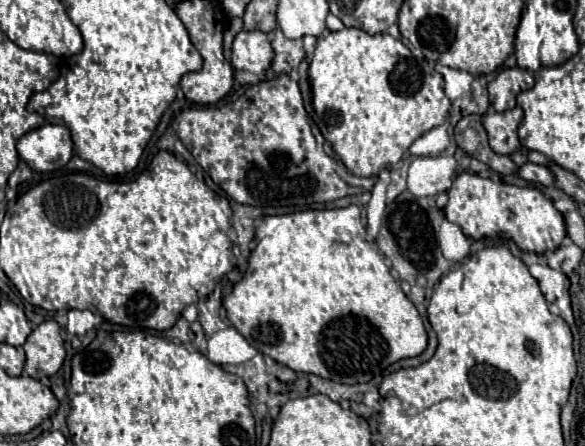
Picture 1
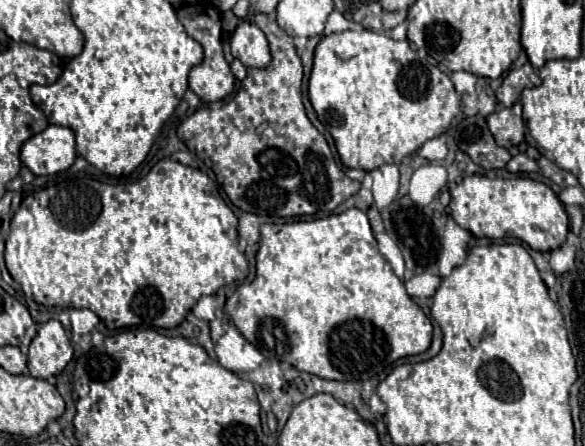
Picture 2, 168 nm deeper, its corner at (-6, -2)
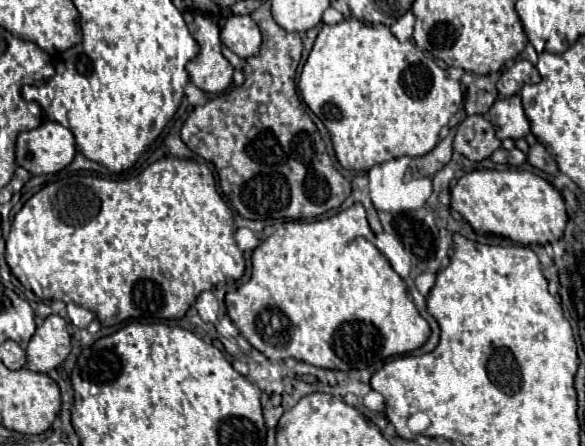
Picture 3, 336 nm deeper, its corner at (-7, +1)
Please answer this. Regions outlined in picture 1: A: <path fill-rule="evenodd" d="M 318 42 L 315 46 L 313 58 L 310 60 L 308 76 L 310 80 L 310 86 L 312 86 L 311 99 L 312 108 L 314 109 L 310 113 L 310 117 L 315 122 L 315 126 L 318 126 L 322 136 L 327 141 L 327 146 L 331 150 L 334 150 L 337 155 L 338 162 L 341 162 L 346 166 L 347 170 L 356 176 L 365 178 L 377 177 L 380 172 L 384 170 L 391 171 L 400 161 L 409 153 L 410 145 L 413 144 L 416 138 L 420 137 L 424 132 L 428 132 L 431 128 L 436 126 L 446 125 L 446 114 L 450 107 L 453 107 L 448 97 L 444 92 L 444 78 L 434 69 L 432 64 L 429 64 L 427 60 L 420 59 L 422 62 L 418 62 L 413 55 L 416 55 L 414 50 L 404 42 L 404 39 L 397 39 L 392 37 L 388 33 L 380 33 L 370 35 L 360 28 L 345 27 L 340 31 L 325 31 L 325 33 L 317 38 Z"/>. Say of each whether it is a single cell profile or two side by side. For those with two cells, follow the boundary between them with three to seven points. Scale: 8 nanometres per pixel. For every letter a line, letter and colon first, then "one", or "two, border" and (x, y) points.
A: one

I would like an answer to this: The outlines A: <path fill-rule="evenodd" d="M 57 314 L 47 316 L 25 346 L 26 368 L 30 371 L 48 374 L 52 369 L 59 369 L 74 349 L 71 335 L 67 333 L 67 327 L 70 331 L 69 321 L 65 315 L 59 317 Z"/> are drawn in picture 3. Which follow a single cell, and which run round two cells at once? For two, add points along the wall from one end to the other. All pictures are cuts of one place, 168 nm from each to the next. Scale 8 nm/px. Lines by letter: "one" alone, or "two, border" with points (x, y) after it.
A: one

